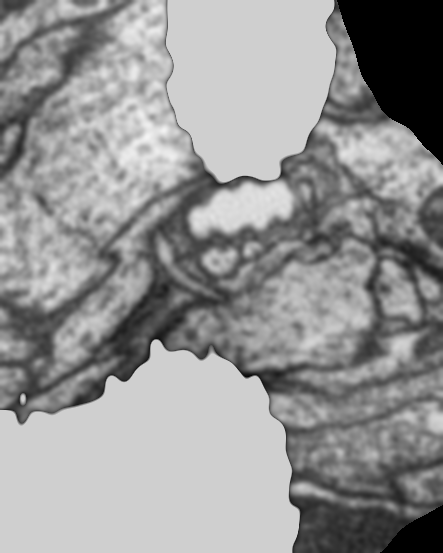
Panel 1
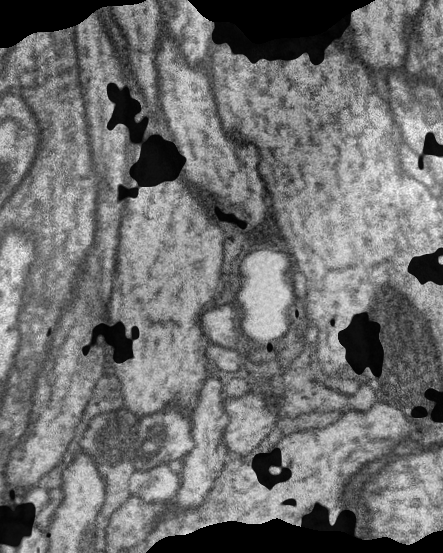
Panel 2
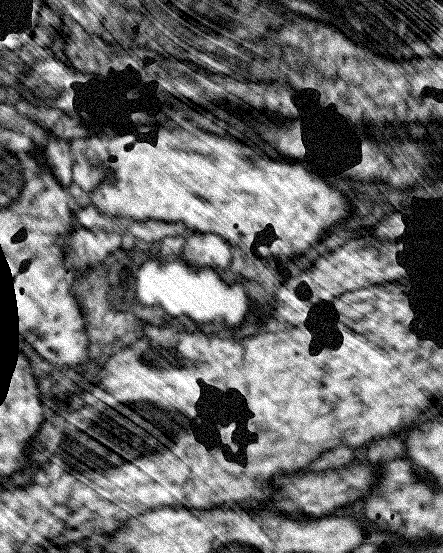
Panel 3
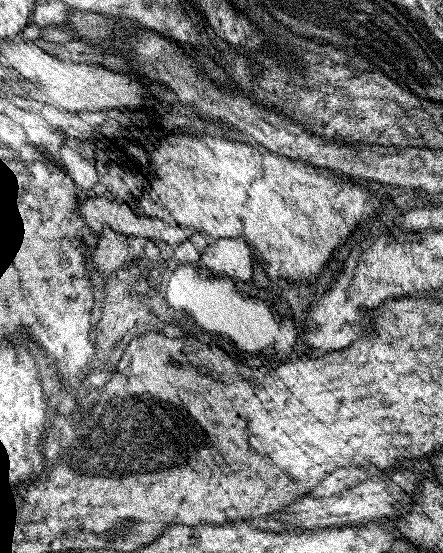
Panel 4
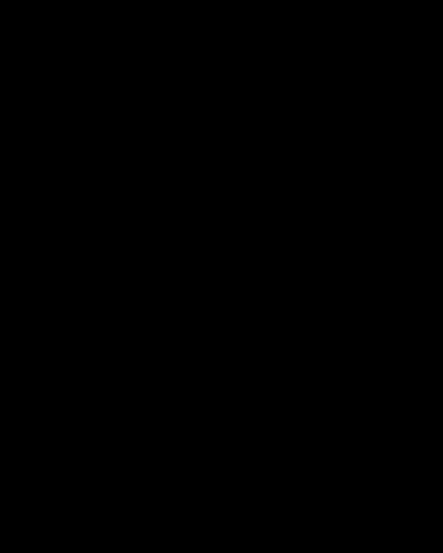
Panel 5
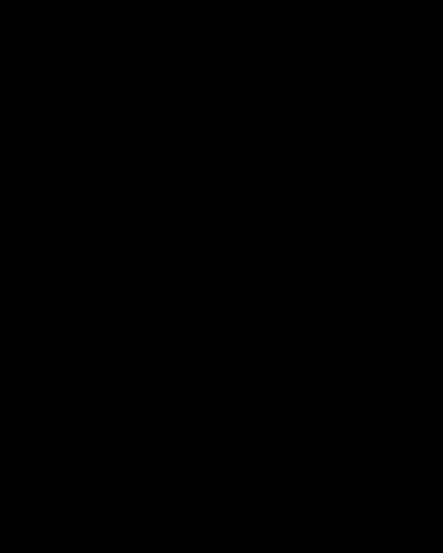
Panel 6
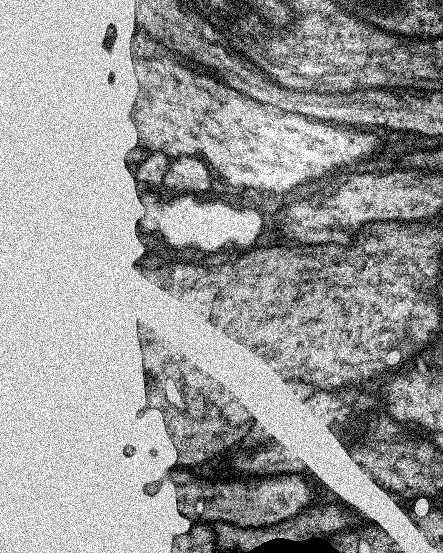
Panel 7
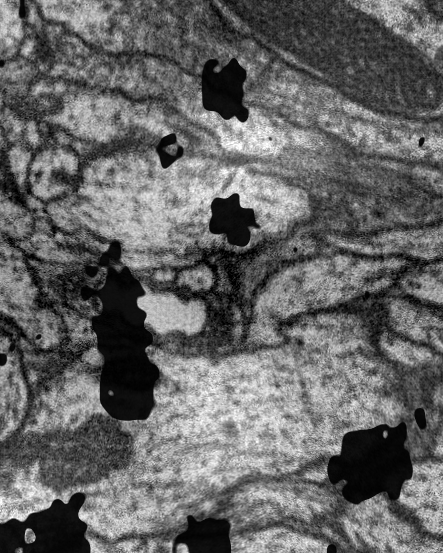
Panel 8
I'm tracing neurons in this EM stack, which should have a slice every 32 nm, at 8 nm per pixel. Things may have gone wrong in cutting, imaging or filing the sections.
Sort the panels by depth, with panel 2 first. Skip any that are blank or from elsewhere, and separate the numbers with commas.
2, 7, 4, 3, 8, 1

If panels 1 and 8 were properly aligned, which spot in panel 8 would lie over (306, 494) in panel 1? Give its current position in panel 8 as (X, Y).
(233, 17)

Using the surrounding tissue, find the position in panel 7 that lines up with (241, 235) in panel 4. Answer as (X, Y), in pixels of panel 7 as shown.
(198, 152)

